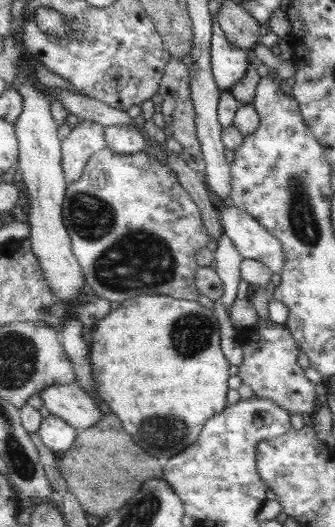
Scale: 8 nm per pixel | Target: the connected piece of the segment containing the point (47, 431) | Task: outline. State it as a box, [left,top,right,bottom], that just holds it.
[37,414,78,456]

